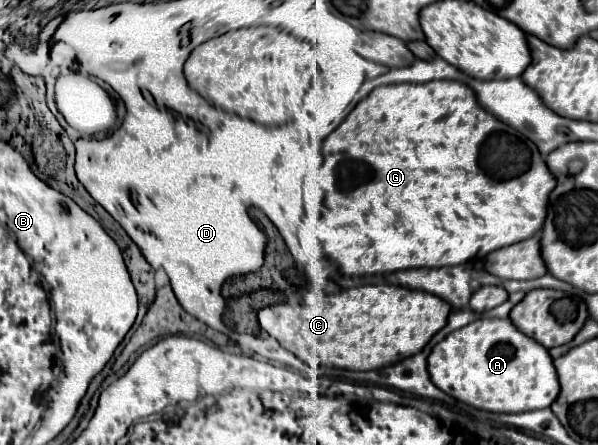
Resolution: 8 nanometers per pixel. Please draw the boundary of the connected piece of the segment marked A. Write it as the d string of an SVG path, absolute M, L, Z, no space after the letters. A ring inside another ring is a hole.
M484 317L452 331L428 357L432 383L454 399L494 413L524 413L544 409L560 393L556 369L548 349L532 341L510 319Z

